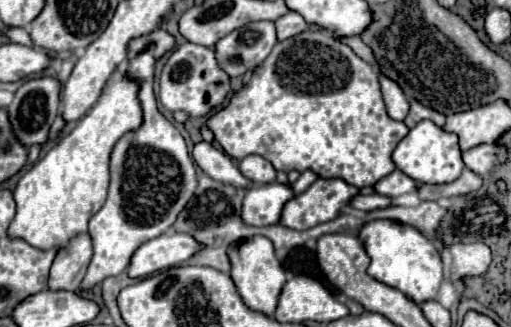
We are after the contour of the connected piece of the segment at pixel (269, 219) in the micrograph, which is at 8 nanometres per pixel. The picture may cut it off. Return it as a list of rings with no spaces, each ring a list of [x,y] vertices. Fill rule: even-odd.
[[[278,183],[250,187],[242,201],[242,221],[246,225],[276,225],[284,203],[292,197],[294,191]]]

